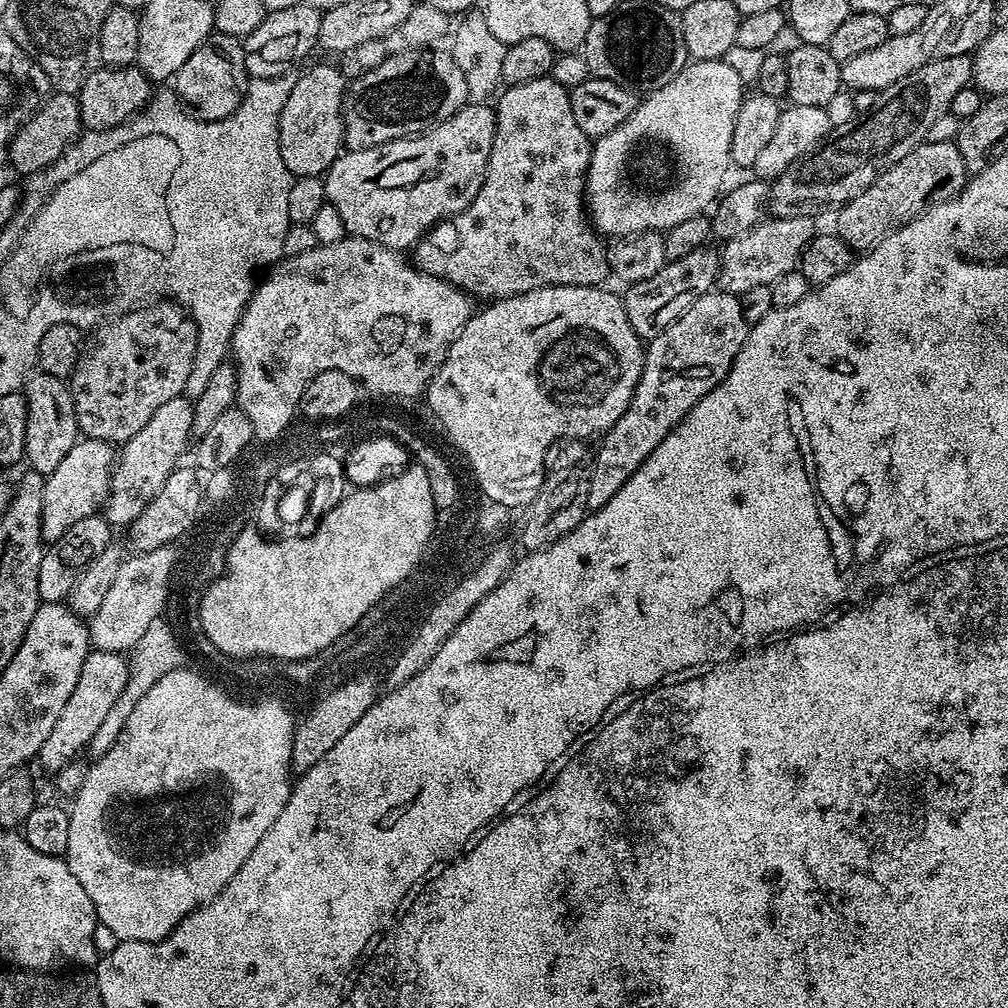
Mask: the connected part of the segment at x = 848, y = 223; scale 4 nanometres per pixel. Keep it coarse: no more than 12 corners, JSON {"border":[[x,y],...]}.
{"border":[[925,140],[835,213],[876,247],[954,197],[970,174],[953,141]]}

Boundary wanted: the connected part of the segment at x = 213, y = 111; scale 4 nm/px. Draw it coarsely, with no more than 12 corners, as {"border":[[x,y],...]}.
{"border":[[213,34],[182,62],[174,91],[196,119],[238,110],[243,43]]}

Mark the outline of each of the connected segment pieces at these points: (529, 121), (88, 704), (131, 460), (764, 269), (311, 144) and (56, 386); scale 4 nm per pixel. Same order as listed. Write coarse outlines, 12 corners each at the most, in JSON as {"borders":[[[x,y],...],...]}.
{"borders":[[[505,87],[482,186],[414,246],[480,302],[609,279],[593,141]],[[89,651],[38,763],[61,772],[126,690],[129,661]],[[170,398],[122,446],[109,524],[132,525],[190,448],[193,401]],[[811,216],[768,218],[719,249],[719,291],[797,271]],[[316,64],[292,81],[278,150],[294,178],[342,154],[346,77]],[[61,377],[25,379],[24,460],[46,478],[76,445],[76,407]]]}

